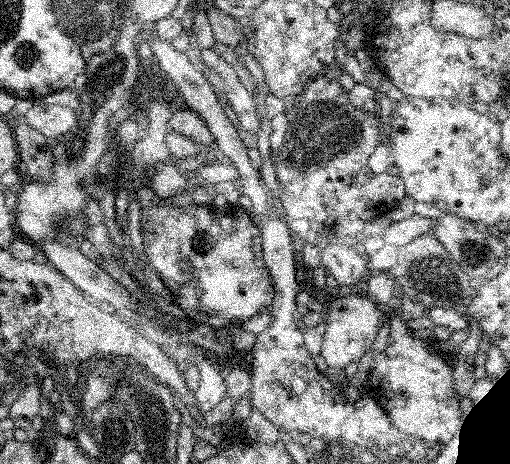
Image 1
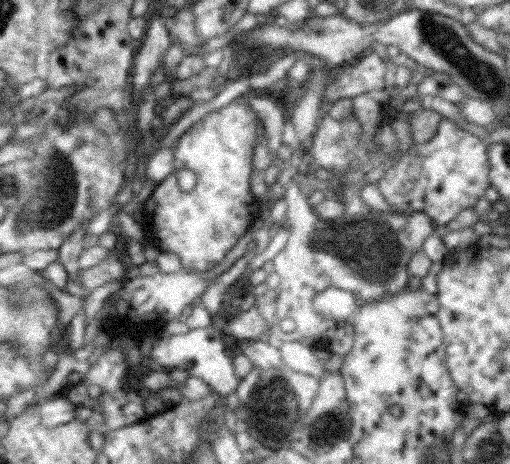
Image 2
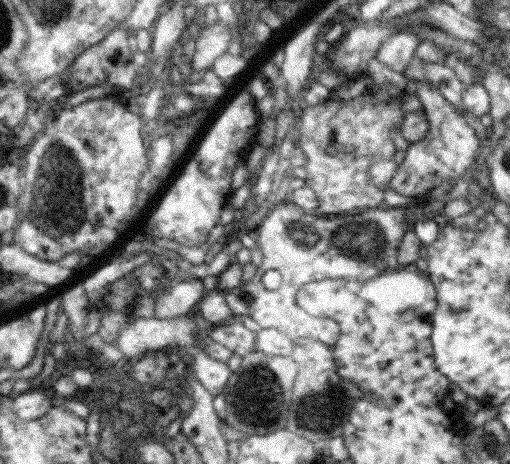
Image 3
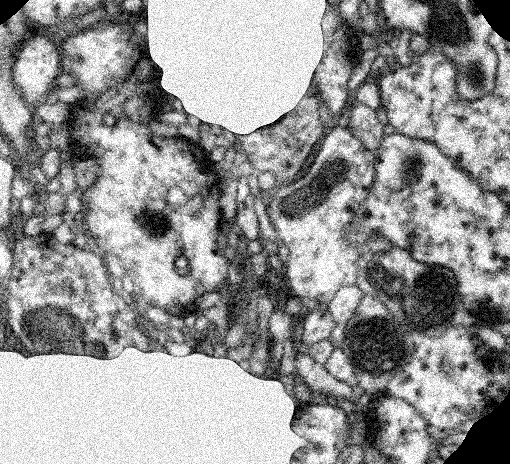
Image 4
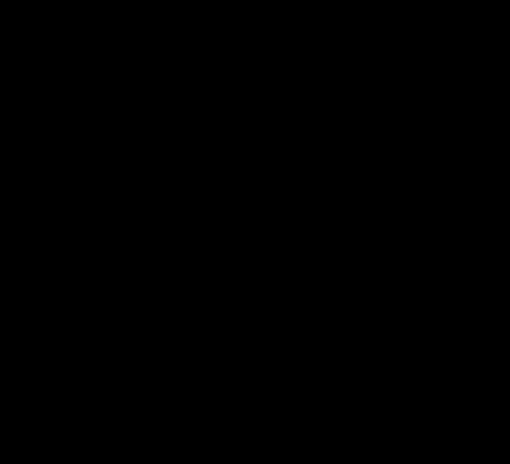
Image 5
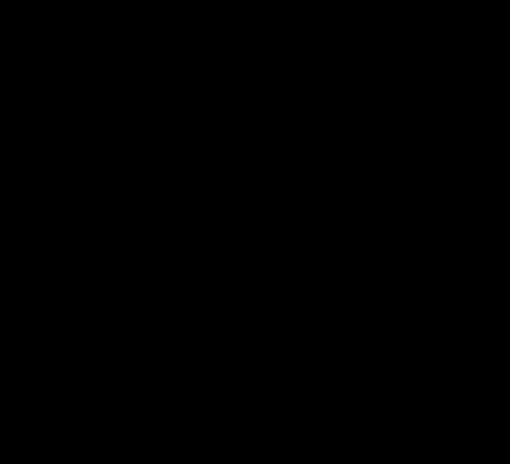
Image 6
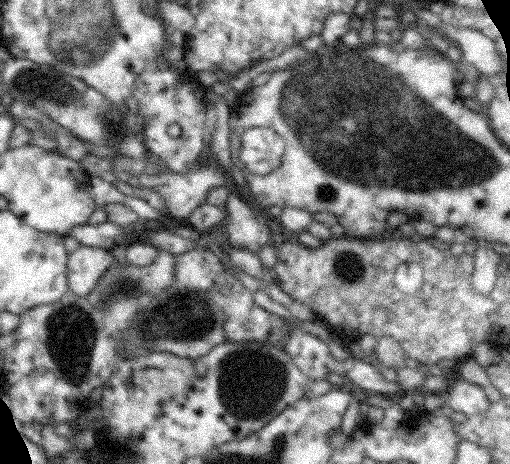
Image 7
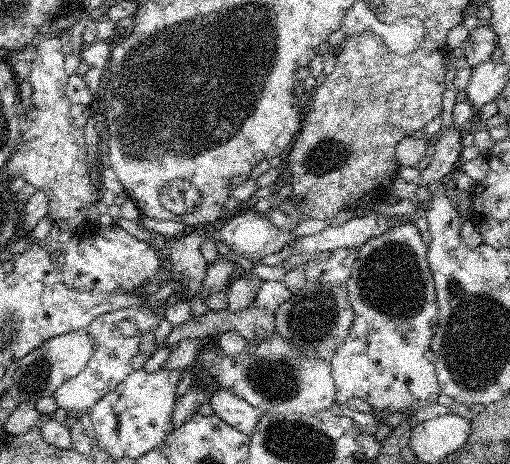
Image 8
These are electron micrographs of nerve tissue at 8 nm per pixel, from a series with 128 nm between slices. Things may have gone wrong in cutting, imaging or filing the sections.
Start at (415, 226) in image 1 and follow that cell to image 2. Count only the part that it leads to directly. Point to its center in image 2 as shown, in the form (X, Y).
(299, 356)

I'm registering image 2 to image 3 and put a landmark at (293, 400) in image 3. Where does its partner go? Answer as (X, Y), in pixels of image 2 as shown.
(300, 408)

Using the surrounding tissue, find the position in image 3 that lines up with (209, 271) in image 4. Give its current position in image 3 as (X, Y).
(181, 211)

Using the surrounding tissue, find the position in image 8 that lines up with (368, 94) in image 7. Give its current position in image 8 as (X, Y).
(167, 77)

